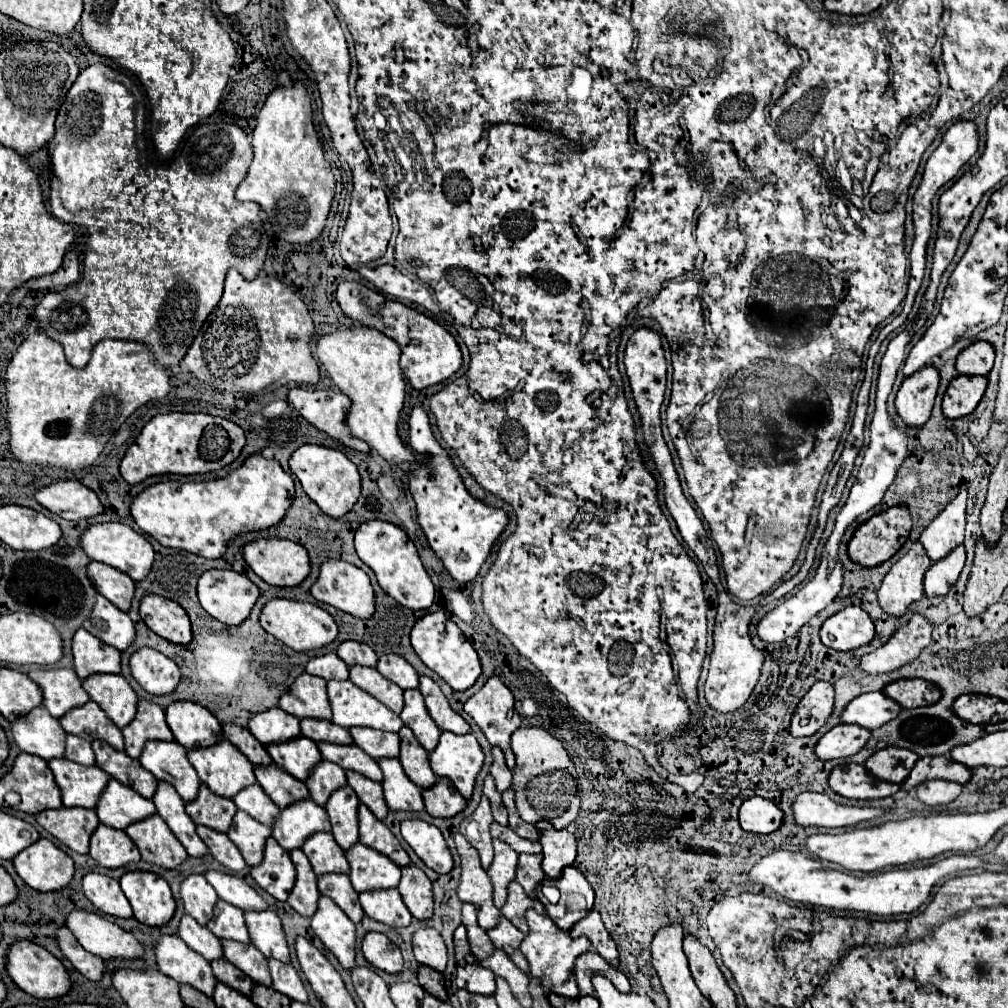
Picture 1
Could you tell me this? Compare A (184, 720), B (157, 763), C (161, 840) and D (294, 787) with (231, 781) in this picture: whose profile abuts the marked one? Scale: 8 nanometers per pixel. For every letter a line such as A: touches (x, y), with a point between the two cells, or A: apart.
A: touches (206, 746)
B: touches (192, 766)
C: apart
D: touches (254, 774)

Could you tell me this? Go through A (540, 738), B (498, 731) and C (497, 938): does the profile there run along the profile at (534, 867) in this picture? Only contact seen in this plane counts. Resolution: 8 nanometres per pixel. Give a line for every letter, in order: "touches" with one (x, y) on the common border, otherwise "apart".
A: apart
B: apart
C: apart

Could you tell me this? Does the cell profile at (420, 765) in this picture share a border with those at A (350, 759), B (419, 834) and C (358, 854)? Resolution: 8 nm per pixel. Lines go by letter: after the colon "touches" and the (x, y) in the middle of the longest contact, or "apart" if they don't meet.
A: apart
B: apart
C: apart

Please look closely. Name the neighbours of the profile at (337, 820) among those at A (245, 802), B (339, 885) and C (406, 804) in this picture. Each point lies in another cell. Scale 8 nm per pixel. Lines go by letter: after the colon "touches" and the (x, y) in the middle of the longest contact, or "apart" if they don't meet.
A: apart
B: apart
C: apart

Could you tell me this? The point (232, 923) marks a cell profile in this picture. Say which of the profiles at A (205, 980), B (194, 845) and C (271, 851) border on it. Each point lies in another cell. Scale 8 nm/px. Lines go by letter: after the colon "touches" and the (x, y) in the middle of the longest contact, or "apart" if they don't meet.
A: apart
B: apart
C: apart

